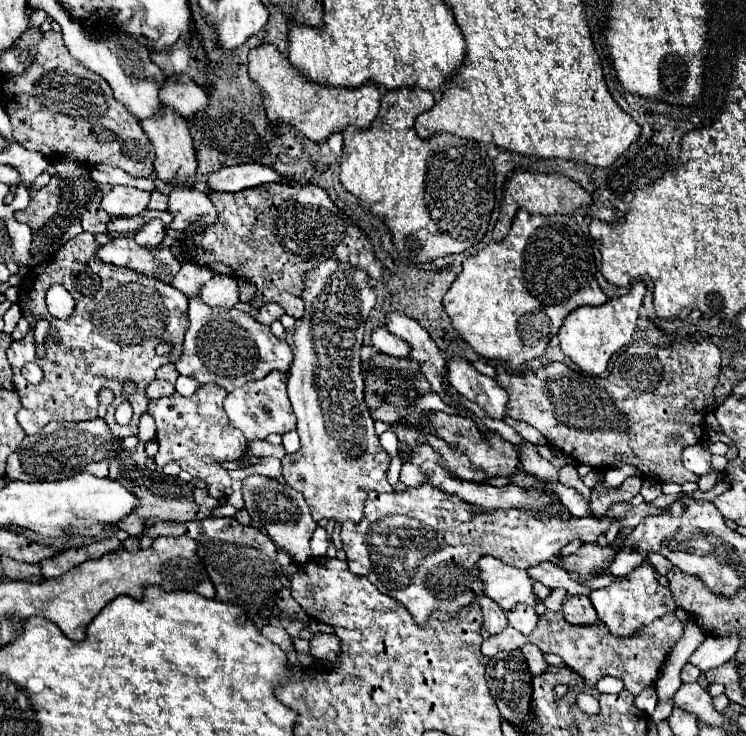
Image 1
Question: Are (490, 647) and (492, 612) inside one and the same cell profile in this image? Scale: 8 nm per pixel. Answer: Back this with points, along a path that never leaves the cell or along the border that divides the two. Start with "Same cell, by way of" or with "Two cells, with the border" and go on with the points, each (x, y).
Two cells, with the border (491, 635), (502, 633), (508, 626)

